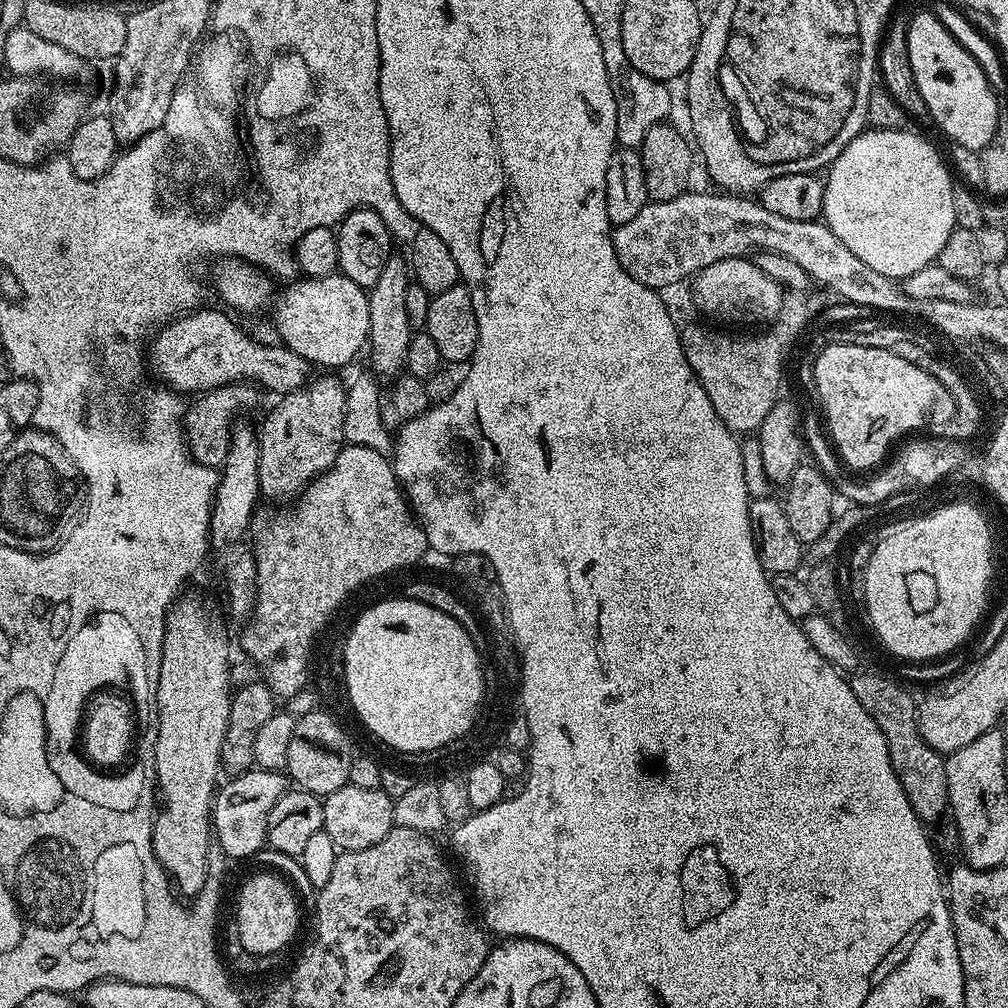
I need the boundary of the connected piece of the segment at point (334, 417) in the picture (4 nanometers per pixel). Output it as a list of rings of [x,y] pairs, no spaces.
[[[320,374],[324,376],[317,375],[315,378],[309,379],[308,383],[304,387],[289,392],[287,394],[281,395],[280,400],[276,404],[276,409],[269,414],[264,420],[264,425],[259,425],[258,435],[260,438],[260,457],[258,458],[258,474],[260,475],[260,495],[266,501],[268,500],[288,500],[287,502],[292,502],[299,497],[300,493],[316,479],[317,476],[322,475],[324,471],[334,462],[334,458],[338,458],[341,448],[344,447],[346,441],[343,434],[343,414],[344,414],[344,397],[345,388],[341,384],[341,381],[337,379],[335,375],[332,374]]]

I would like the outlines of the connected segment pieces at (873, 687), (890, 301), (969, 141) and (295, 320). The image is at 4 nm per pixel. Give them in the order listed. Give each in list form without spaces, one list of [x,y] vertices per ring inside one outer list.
[[[861,671],[851,677],[850,683],[858,702],[878,722],[878,730],[886,738],[886,746],[890,754],[890,766],[894,766],[894,774],[914,810],[914,814],[925,825],[931,826],[949,811],[947,776],[945,757],[936,752],[925,742],[916,721],[917,701],[904,688],[899,688],[895,679],[886,682],[881,674]]]
[[[690,190],[672,200],[652,200],[638,212],[637,217],[617,225],[613,229],[612,241],[615,257],[626,270],[626,274],[629,274],[635,281],[642,282],[648,288],[665,290],[664,288],[687,277],[688,279],[693,277],[706,266],[713,265],[714,262],[739,259],[756,249],[786,256],[820,282],[821,287],[828,289],[831,293],[836,292],[852,304],[862,306],[865,302],[880,302],[884,308],[895,306],[896,292],[898,296],[897,285],[888,276],[866,266],[862,258],[855,257],[823,221],[779,217],[778,214],[771,213],[764,204],[751,197],[726,192],[713,193]]]
[[[931,11],[916,12],[911,17],[908,46],[914,82],[929,108],[932,124],[940,127],[954,143],[969,148],[972,154],[979,153],[986,142],[994,138],[1002,119],[996,92],[988,81],[989,73],[947,32],[946,26]]]
[[[339,274],[297,278],[276,300],[276,332],[279,343],[302,354],[309,364],[339,370],[365,351],[370,330],[368,293]]]

